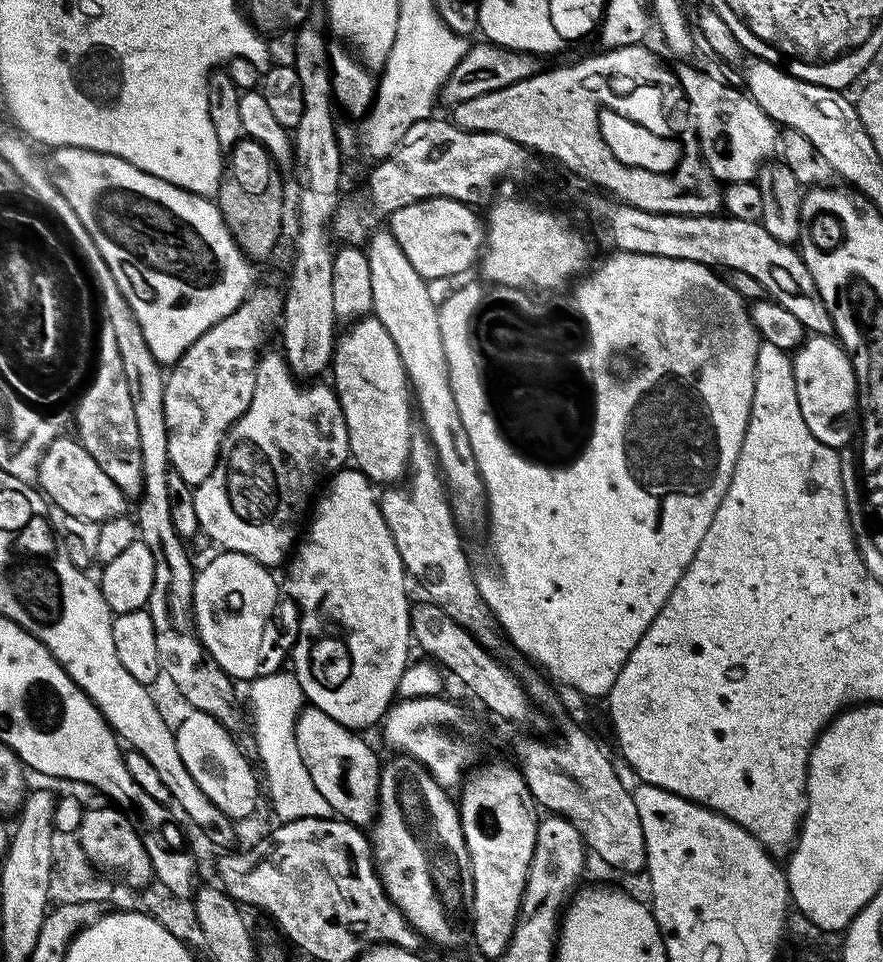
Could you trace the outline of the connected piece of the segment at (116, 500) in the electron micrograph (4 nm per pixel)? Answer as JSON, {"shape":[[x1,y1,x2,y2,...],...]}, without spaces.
{"shape":[[57,438,49,445,39,462,38,484,43,495,53,505,56,503,60,512,74,518,103,522,125,515,128,510,127,497,118,490,118,486,114,486,109,475,103,473,102,467,76,438]]}

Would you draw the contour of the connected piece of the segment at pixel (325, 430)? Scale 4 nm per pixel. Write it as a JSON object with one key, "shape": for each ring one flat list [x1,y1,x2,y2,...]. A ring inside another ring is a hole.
{"shape":[[264,366,259,369,254,398,250,402,246,414,242,414,242,418,238,418,238,422,234,422,234,426,226,434,224,445,220,447,220,457,210,474,210,478,206,478,206,482,195,485,193,494,194,509,200,523,199,531,204,536,205,534,208,535,217,544,217,549,246,554,246,558,254,558,254,562,263,564,269,570,275,569,275,564,282,563,284,559,284,563,289,559,290,553,293,551,294,545,301,535,302,525,309,515,310,505,313,503,318,489,325,481,335,476,341,468,345,467,350,460,348,431,344,421,344,411,335,391,329,385,328,388,324,384,318,385,317,388,299,388,296,383,298,383,297,377,292,369,287,366,281,366,281,368,267,368,267,366]]}

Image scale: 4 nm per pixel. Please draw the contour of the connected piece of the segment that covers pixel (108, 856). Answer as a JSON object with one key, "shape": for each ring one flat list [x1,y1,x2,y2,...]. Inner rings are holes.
{"shape":[[89,807,85,811,78,833,82,850,86,852,89,861,97,869,116,878,121,876,132,888,144,888,148,883,153,883,154,880,150,854,146,854,146,846,142,846,142,838,119,807,107,807]]}

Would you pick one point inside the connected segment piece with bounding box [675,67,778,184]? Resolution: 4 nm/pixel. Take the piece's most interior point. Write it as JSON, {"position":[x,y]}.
{"position":[736,137]}

